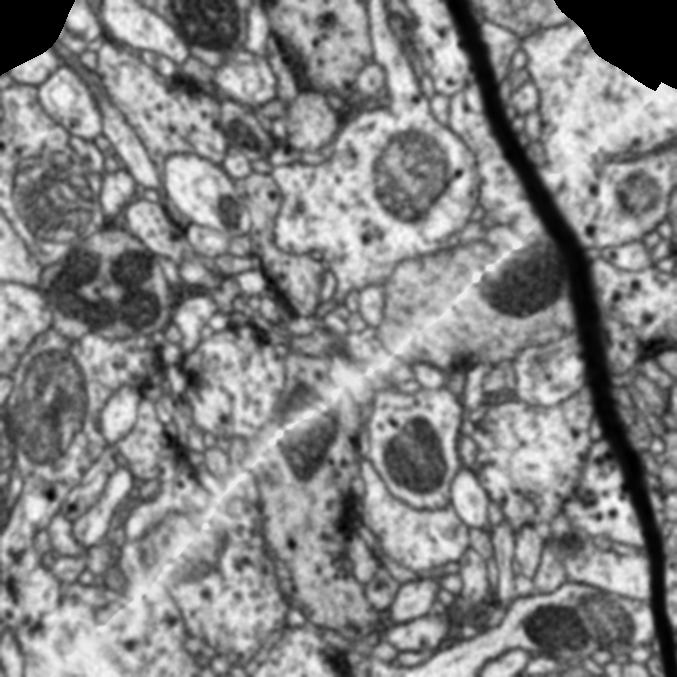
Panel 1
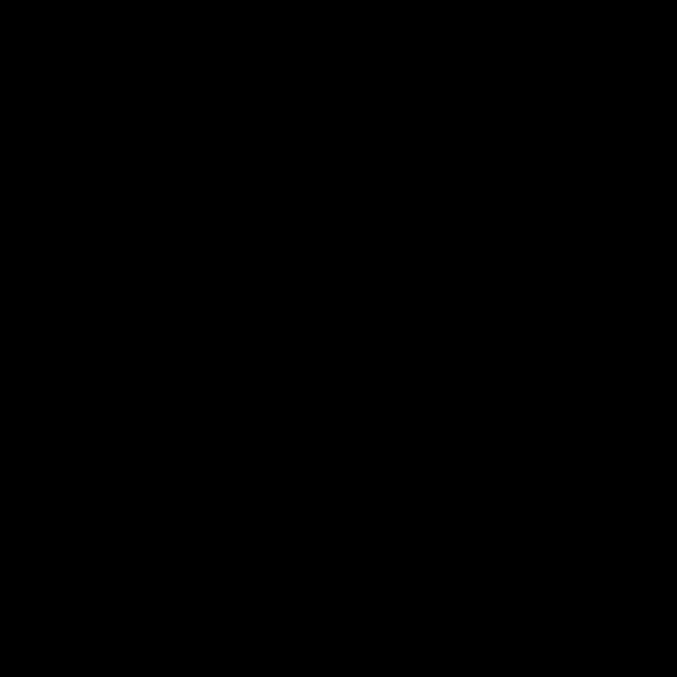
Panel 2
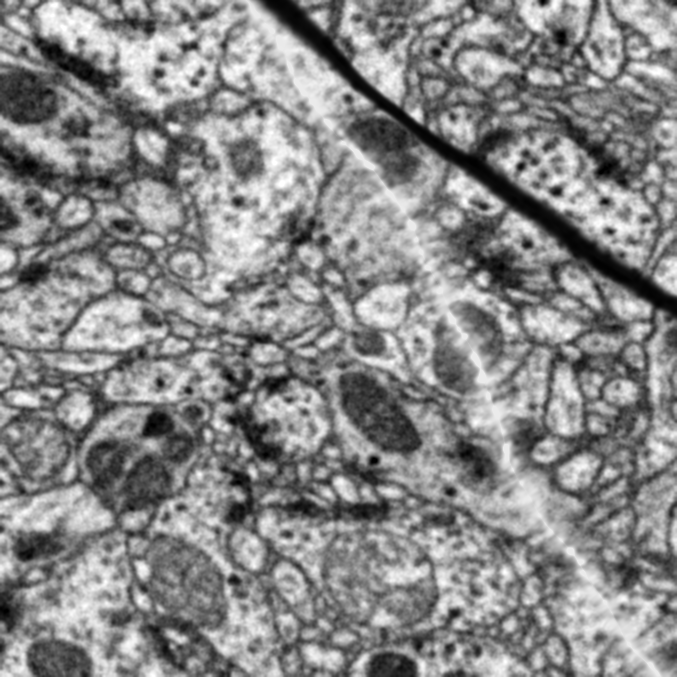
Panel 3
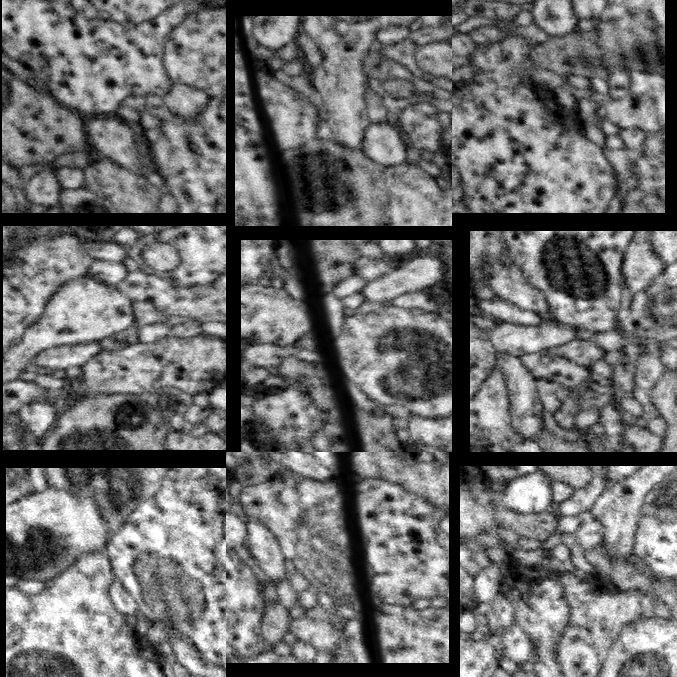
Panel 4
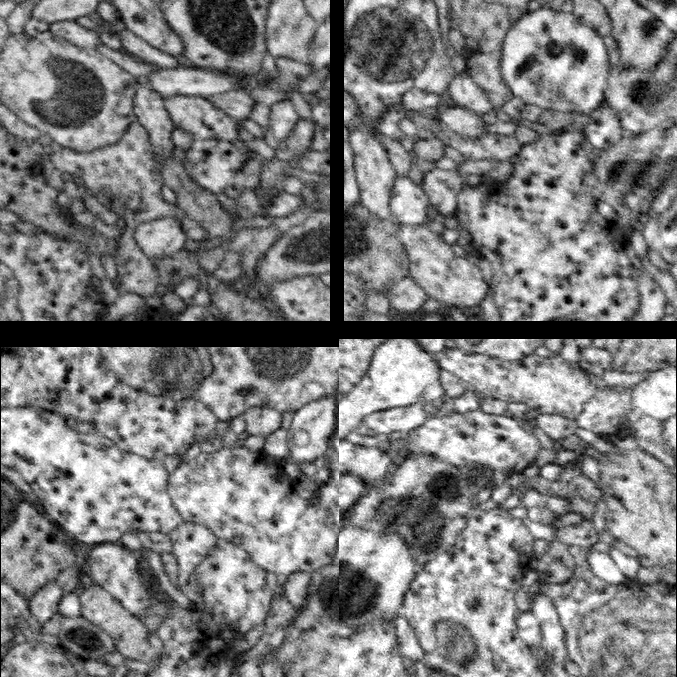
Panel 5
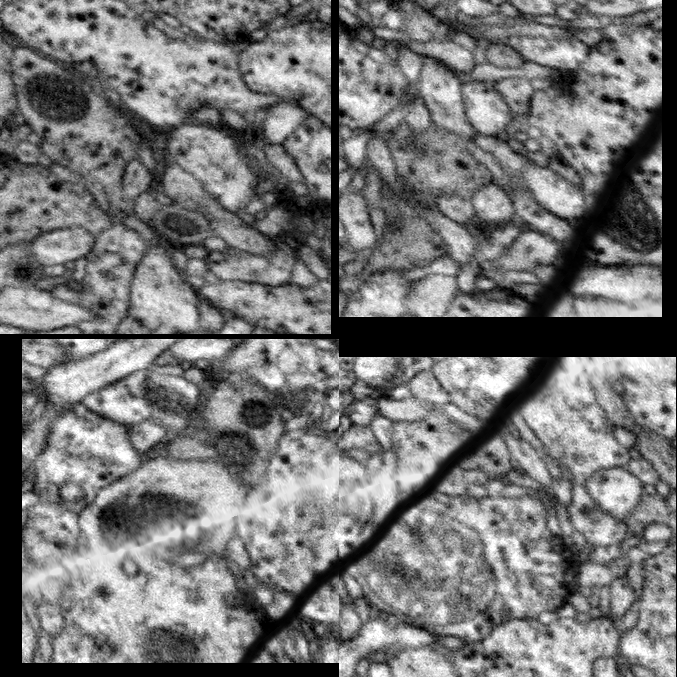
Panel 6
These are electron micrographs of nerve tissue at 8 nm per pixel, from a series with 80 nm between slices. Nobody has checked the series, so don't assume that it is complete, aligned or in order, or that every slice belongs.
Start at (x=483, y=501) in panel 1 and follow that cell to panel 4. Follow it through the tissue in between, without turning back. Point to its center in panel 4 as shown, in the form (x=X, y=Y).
(x=506, y=339)

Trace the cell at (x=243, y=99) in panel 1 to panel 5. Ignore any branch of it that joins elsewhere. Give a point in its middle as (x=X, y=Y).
(x=44, y=605)

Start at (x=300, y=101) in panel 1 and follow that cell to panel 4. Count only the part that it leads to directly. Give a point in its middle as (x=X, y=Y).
(x=138, y=199)

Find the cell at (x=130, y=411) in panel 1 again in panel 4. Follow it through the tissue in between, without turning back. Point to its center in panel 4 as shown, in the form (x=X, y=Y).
(x=230, y=530)

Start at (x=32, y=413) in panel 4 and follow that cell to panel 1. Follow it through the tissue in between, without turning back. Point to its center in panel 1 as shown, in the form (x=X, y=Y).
(x=117, y=193)

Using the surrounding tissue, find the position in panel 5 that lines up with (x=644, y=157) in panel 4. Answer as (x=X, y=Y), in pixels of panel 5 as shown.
(x=676, y=275)

